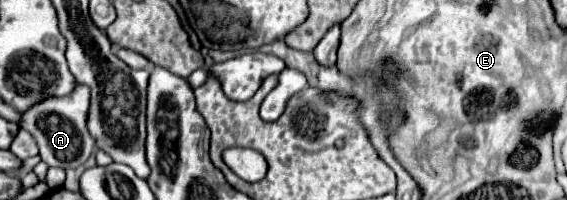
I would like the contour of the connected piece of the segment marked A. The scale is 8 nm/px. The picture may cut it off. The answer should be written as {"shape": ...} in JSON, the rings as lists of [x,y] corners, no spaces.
{"shape":[[[77,85],[75,93],[71,93],[71,97],[51,97],[51,101],[41,101],[39,105],[35,105],[35,109],[29,109],[27,113],[23,113],[23,123],[21,127],[27,129],[37,145],[39,145],[39,153],[41,159],[49,165],[49,167],[63,167],[63,169],[73,169],[83,165],[89,155],[93,153],[93,141],[91,135],[87,133],[87,101],[89,101],[89,93],[85,89],[85,85]]]}

